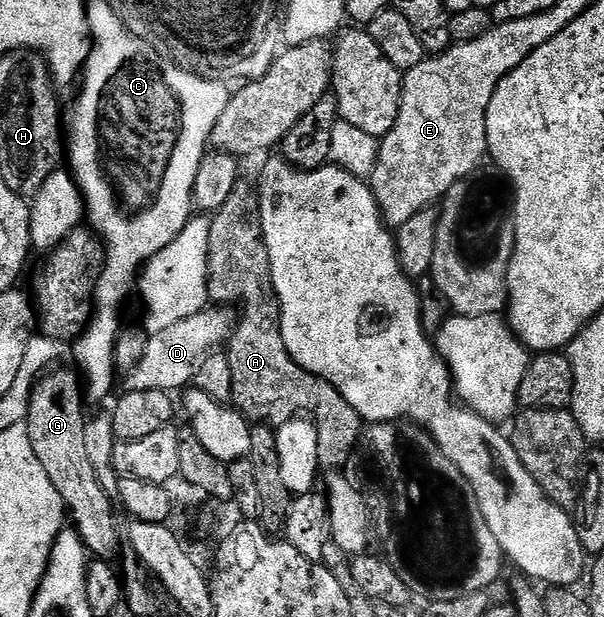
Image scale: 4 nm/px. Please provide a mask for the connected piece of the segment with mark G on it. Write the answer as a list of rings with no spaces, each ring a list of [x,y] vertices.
[[[60,368],[45,372],[32,389],[26,422],[28,434],[34,443],[34,455],[38,455],[38,463],[42,463],[46,475],[50,475],[54,491],[62,495],[71,524],[84,541],[89,554],[102,561],[112,561],[120,549],[122,527],[120,531],[116,513],[112,510],[114,501],[107,497],[106,491],[98,483],[86,452],[86,393],[77,374],[75,377],[70,370]]]

